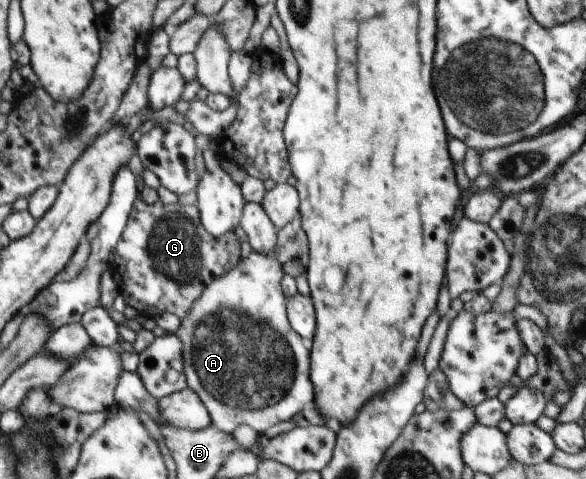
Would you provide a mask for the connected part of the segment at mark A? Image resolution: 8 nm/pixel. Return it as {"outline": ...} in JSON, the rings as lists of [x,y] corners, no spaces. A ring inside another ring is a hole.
{"outline":[[[252,250],[247,257],[239,258],[238,263],[230,272],[212,280],[211,283],[203,289],[202,295],[194,301],[190,312],[179,321],[179,326],[175,330],[174,335],[181,343],[183,374],[185,375],[187,387],[194,391],[200,398],[200,401],[206,406],[207,412],[210,414],[211,425],[217,430],[223,431],[225,434],[231,435],[232,431],[240,424],[246,424],[262,435],[263,431],[266,431],[271,425],[280,423],[280,421],[294,419],[294,415],[296,415],[306,403],[308,403],[309,408],[314,407],[312,401],[312,399],[314,399],[314,393],[312,393],[313,385],[310,385],[311,381],[308,381],[308,349],[302,345],[302,338],[298,337],[298,334],[291,328],[291,324],[287,320],[287,297],[283,293],[282,288],[284,274],[283,266],[280,265],[278,258],[272,255],[272,252],[263,254],[256,253]]]}

